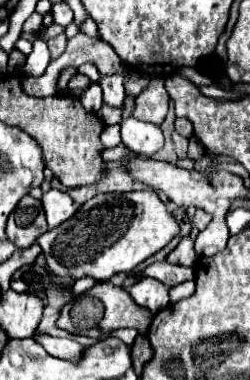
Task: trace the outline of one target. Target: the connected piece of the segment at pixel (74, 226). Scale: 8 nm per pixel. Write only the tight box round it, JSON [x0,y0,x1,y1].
[37,189,179,281]

